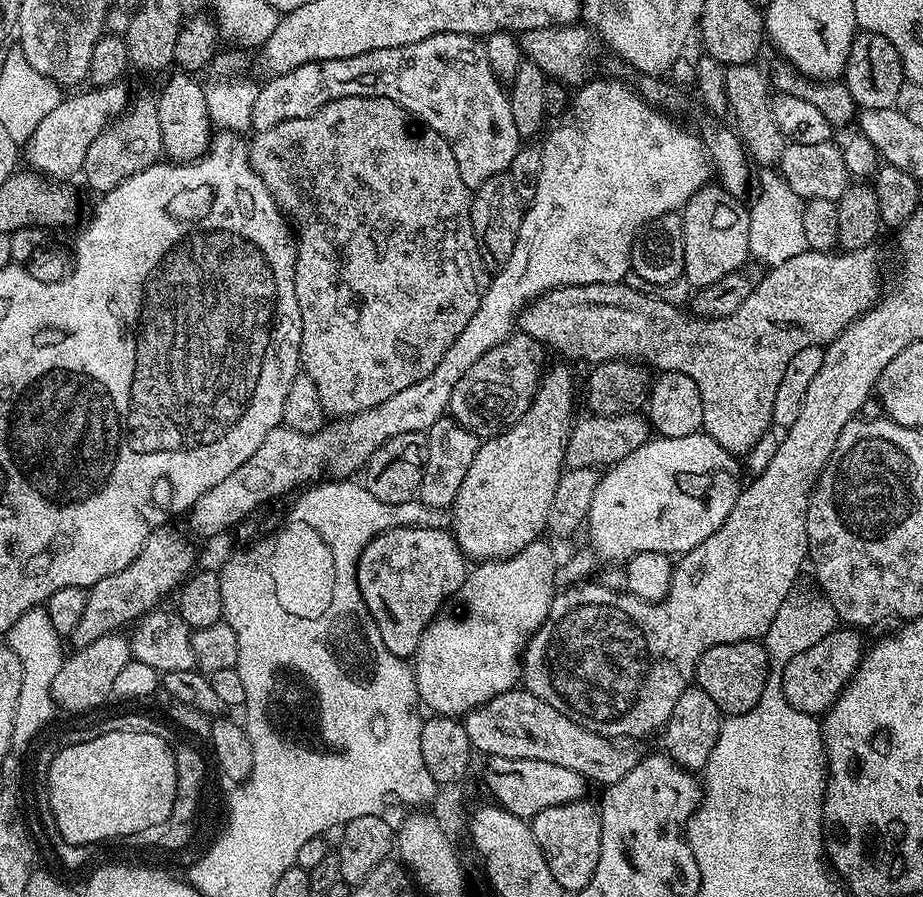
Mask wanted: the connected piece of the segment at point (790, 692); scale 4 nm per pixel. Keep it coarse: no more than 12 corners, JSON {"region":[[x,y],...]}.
{"region":[[837,627],[787,657],[794,710],[820,718],[860,669],[866,643]]}

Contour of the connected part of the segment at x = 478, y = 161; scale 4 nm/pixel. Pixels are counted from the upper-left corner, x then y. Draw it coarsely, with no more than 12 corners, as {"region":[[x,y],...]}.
{"region":[[474,36],[306,62],[259,85],[253,133],[390,98],[470,190],[522,146]]}

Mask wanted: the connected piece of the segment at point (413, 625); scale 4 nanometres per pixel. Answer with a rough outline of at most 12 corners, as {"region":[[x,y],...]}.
{"region":[[391,528],[358,590],[390,654],[415,657],[470,571],[451,531]]}

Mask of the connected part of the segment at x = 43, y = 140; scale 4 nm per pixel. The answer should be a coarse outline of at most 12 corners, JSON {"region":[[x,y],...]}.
{"region":[[124,82],[65,95],[24,144],[33,171],[64,182],[130,103]]}

